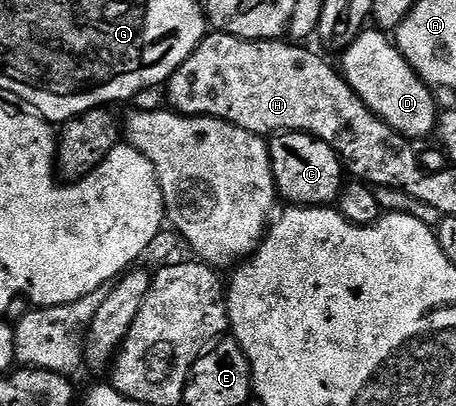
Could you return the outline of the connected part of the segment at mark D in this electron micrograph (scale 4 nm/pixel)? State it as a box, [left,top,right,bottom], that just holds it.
[339,29,439,141]

